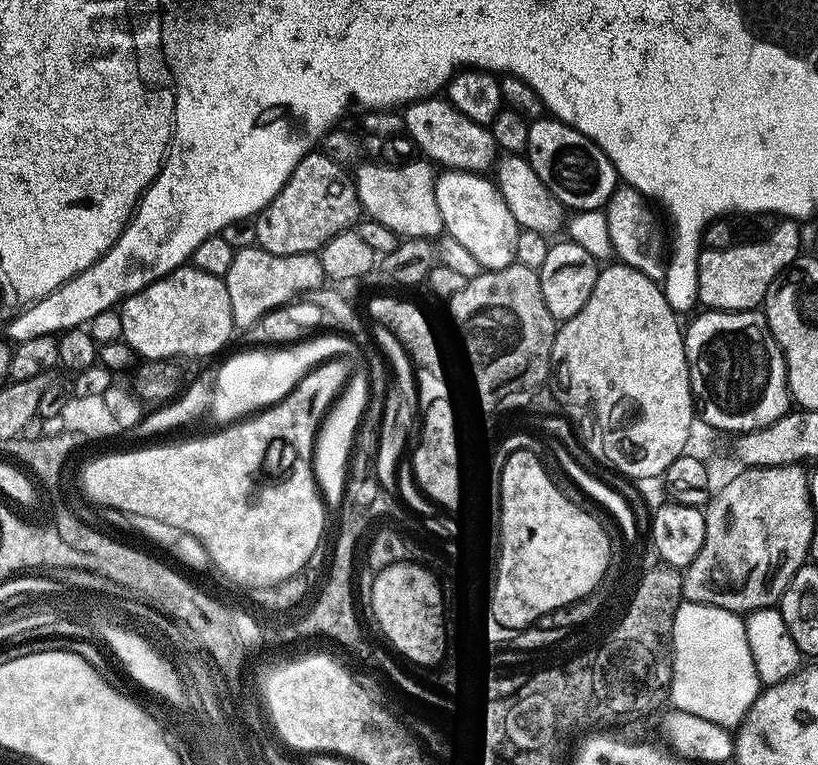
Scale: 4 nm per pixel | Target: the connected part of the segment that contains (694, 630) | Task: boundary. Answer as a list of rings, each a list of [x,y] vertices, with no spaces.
[[[690,604],[683,607],[677,616],[680,624],[679,641],[674,651],[680,681],[674,691],[675,707],[681,712],[689,712],[703,720],[709,720],[714,726],[735,729],[743,724],[745,716],[752,708],[762,691],[760,675],[756,669],[754,654],[746,636],[745,617],[738,612],[719,608],[714,604]]]

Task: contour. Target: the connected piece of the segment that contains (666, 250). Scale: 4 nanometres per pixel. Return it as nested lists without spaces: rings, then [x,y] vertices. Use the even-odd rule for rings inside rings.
[[[625,183],[612,191],[612,197],[606,205],[608,229],[619,259],[634,270],[646,274],[646,278],[660,282],[669,270],[670,244],[667,239],[664,241],[664,228],[655,210],[647,196]]]

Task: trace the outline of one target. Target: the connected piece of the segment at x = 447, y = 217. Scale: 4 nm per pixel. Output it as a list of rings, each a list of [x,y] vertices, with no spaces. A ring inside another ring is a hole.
[[[444,170],[436,178],[438,210],[442,210],[444,232],[479,261],[485,269],[502,270],[516,263],[520,223],[510,214],[506,198],[487,175],[478,172]]]

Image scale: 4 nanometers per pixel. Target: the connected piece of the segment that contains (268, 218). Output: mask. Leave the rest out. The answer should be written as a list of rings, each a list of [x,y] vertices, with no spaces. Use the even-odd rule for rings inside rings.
[[[313,150],[304,156],[282,190],[255,217],[256,244],[270,254],[307,256],[319,253],[327,240],[351,229],[362,209],[349,173],[347,176],[340,168],[323,151]]]

